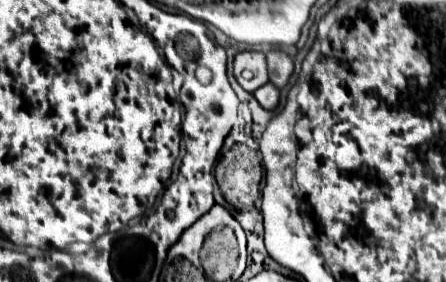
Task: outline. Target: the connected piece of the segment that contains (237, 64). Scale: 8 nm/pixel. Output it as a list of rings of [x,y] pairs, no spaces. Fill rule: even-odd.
[[[240,51],[234,59],[234,75],[240,83],[240,87],[248,93],[254,93],[258,87],[268,83],[268,73],[266,73],[266,57],[260,51]],[[250,69],[254,73],[252,79],[244,79],[242,71]]]

